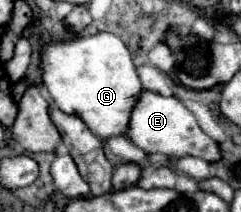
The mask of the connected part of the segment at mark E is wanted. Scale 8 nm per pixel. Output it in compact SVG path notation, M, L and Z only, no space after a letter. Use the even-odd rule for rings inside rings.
M143 92L139 104L135 106L133 114L131 114L131 124L129 124L129 132L127 138L139 146L141 150L145 150L147 154L165 154L167 158L183 158L183 156L195 156L201 158L205 162L219 162L221 160L221 148L219 144L207 136L195 116L181 104L181 100L173 98L173 96L159 96L153 92Z

